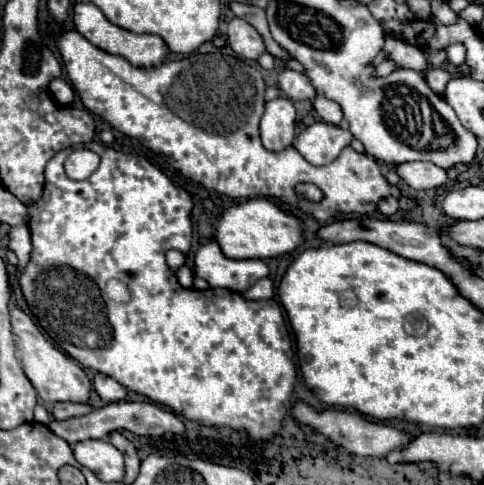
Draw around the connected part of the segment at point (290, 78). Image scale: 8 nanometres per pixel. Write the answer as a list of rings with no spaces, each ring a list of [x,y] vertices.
[[[289,67],[281,69],[279,73],[279,89],[291,99],[291,101],[299,101],[299,99],[315,99],[317,89],[313,87],[313,83],[309,81],[307,75],[293,71]]]

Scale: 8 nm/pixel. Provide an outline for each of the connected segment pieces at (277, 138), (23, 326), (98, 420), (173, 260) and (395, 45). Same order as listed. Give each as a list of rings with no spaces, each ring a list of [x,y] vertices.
[[[277,97],[265,103],[261,117],[261,141],[271,151],[281,151],[295,137],[295,107],[287,97]]]
[[[13,309],[11,317],[11,327],[17,337],[17,347],[21,351],[21,361],[23,361],[23,371],[37,389],[39,397],[43,401],[71,401],[71,403],[89,403],[91,395],[91,381],[85,375],[85,371],[63,351],[53,347],[41,331],[35,327],[31,317],[23,313],[21,309]]]
[[[117,401],[117,403],[105,405],[97,411],[91,411],[89,415],[83,415],[83,417],[73,417],[73,419],[65,419],[65,421],[51,421],[49,429],[57,437],[65,439],[69,445],[75,445],[85,439],[105,439],[107,433],[111,433],[115,429],[127,429],[135,435],[145,435],[145,437],[161,437],[167,431],[177,433],[177,435],[185,433],[185,425],[175,413],[171,413],[159,405],[153,405],[153,403],[133,403],[133,401]]]
[[[167,251],[167,265],[169,265],[169,269],[173,271],[173,273],[177,273],[177,269],[181,267],[185,263],[185,255],[183,253],[179,253],[179,251]]]
[[[389,37],[383,45],[383,51],[387,53],[387,59],[391,59],[397,69],[415,69],[415,71],[423,71],[427,67],[427,59],[425,53],[417,47],[411,47],[395,37]]]

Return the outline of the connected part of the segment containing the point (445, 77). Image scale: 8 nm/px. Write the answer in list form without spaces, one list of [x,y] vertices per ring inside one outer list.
[[[435,69],[435,71],[431,71],[431,73],[427,75],[427,83],[429,83],[429,87],[431,87],[439,97],[443,97],[449,79],[455,79],[455,77],[465,77],[465,73],[449,73],[449,71],[445,71],[445,69]]]

